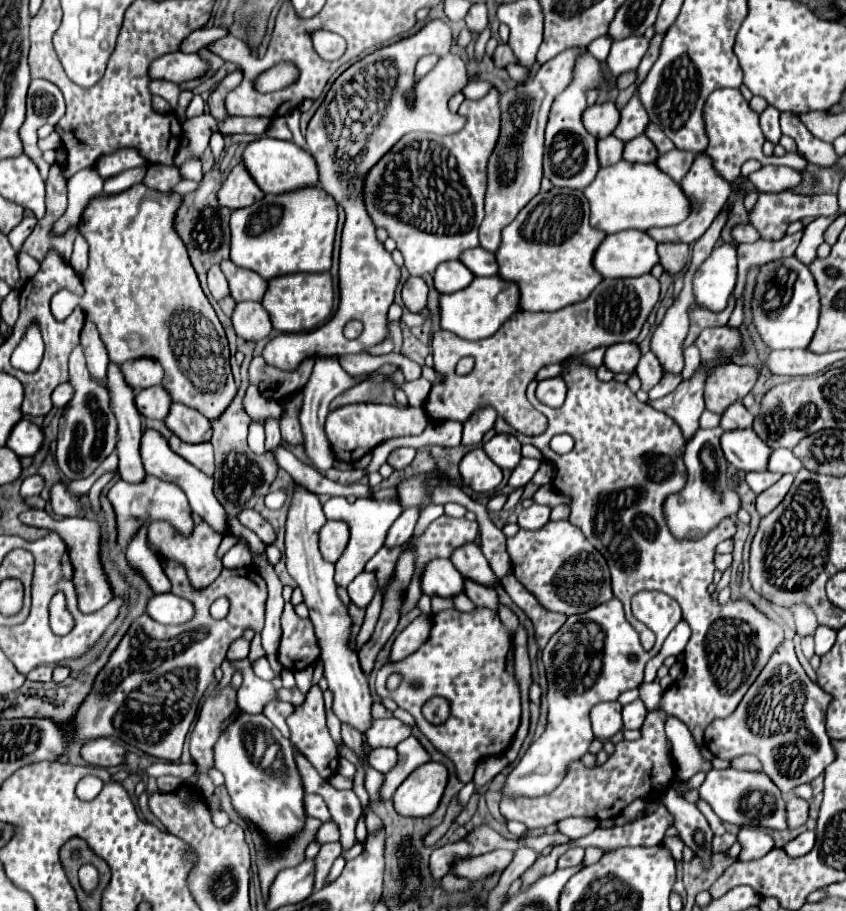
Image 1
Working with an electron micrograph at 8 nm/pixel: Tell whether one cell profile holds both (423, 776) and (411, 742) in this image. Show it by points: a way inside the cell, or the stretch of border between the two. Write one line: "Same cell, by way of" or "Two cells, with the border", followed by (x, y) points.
Two cells, with the border (392, 799), (395, 790), (406, 780), (408, 775), (412, 774), (414, 769), (431, 761)

